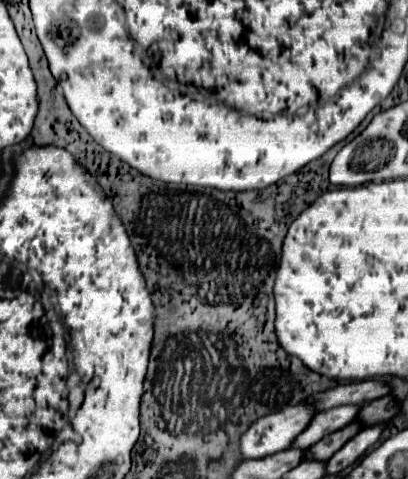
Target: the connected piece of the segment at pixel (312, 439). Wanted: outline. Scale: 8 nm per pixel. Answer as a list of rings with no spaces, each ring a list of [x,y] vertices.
[[[344,405],[344,407],[334,407],[330,411],[324,411],[324,413],[316,413],[312,421],[308,423],[308,427],[292,441],[290,447],[302,447],[302,449],[312,447],[312,443],[318,443],[322,437],[352,423],[358,415],[358,409],[360,407],[356,405],[348,405],[348,407]]]

